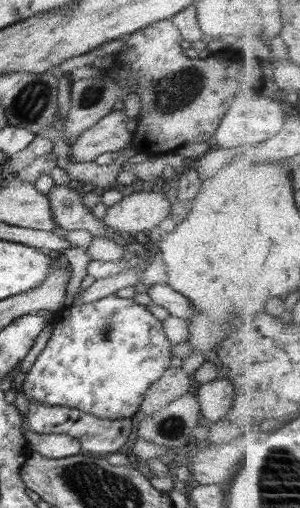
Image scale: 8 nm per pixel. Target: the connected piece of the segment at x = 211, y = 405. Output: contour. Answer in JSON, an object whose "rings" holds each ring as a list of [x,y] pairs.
{"rings":[[[217,377],[197,386],[193,394],[199,403],[201,416],[211,424],[217,421],[223,424],[223,418],[233,405],[235,390],[232,384]]]}

